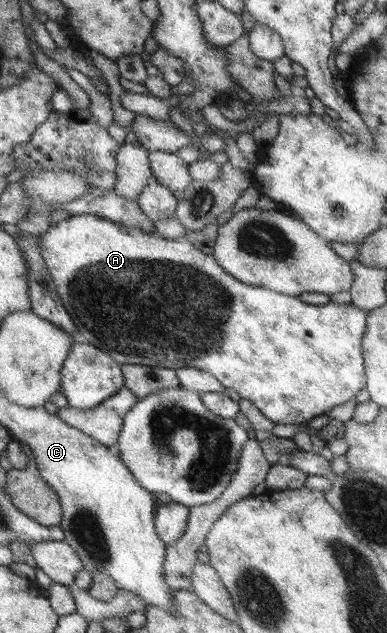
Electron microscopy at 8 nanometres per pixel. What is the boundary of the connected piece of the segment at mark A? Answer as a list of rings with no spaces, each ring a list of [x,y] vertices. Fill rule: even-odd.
[[[71,215],[66,220],[51,226],[40,238],[40,249],[47,268],[51,271],[57,292],[61,297],[65,310],[77,329],[78,338],[86,341],[111,356],[120,365],[131,364],[143,367],[163,367],[176,371],[178,368],[189,367],[207,371],[224,386],[239,394],[240,398],[251,400],[265,418],[275,425],[307,425],[311,419],[325,415],[335,406],[345,404],[355,398],[359,390],[366,388],[366,372],[362,353],[362,338],[365,334],[366,310],[361,310],[351,303],[333,303],[313,306],[305,304],[298,297],[287,296],[268,288],[243,284],[230,274],[227,274],[211,254],[203,254],[189,241],[167,240],[157,232],[143,232],[141,228],[125,228],[118,223],[94,216]]]

